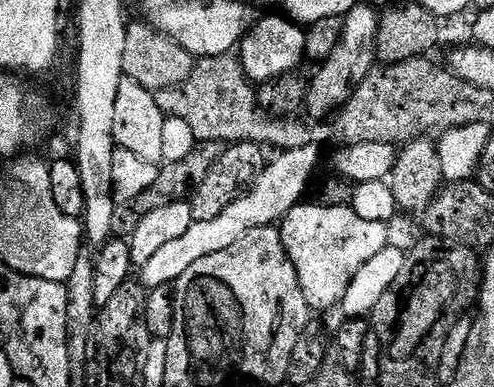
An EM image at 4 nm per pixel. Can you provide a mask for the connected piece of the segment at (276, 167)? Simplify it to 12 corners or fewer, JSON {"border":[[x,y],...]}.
{"border":[[317,146],[275,154],[220,217],[193,223],[140,268],[170,287],[200,257],[275,226],[318,167]]}

